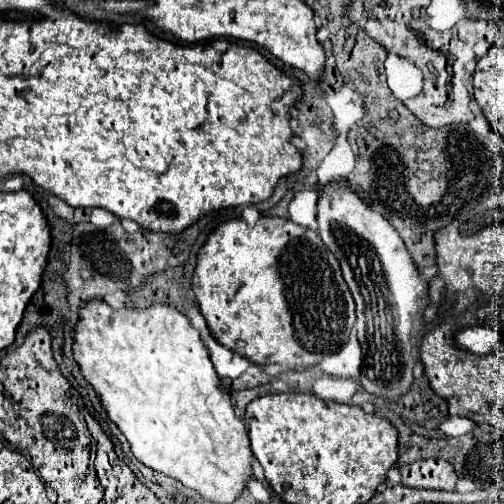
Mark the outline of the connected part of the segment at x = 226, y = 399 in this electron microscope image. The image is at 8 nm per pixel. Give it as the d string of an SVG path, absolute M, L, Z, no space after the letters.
M90 299L90 301L86 301L86 305L80 307L78 317L80 319L78 319L76 327L74 327L74 343L72 343L74 359L76 359L78 367L80 367L82 377L92 385L92 389L100 397L102 409L106 411L108 419L114 421L116 427L122 431L122 435L128 439L134 457L140 463L144 463L146 467L150 467L150 469L154 469L158 473L164 473L164 475L180 481L182 485L198 491L208 501L214 501L214 503L232 503L242 493L242 489L246 485L246 479L252 475L252 467L250 467L252 451L250 451L250 445L248 445L244 423L236 419L234 407L232 407L232 401L230 401L230 395L224 391L218 375L214 373L214 365L210 365L210 355L206 353L206 347L202 345L200 333L192 327L192 323L188 321L188 317L182 311L178 311L174 305L162 303L162 301L150 303L150 307L144 307L144 309L138 309L138 307L114 309L114 307L110 307L102 299Z

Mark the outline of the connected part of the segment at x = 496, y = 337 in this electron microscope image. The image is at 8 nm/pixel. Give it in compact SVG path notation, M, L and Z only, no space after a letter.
M476 325L476 327L468 327L456 333L456 345L460 349L468 349L476 355L492 355L496 345L500 343L500 331L498 329L490 329L488 325Z

